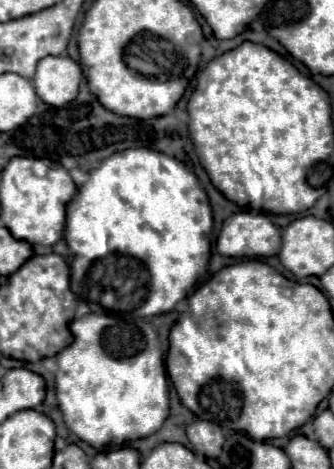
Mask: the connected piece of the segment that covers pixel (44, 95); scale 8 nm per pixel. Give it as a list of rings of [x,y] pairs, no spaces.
[[[47,56],[37,64],[35,92],[49,106],[65,106],[75,100],[81,76],[81,66],[69,56]]]

